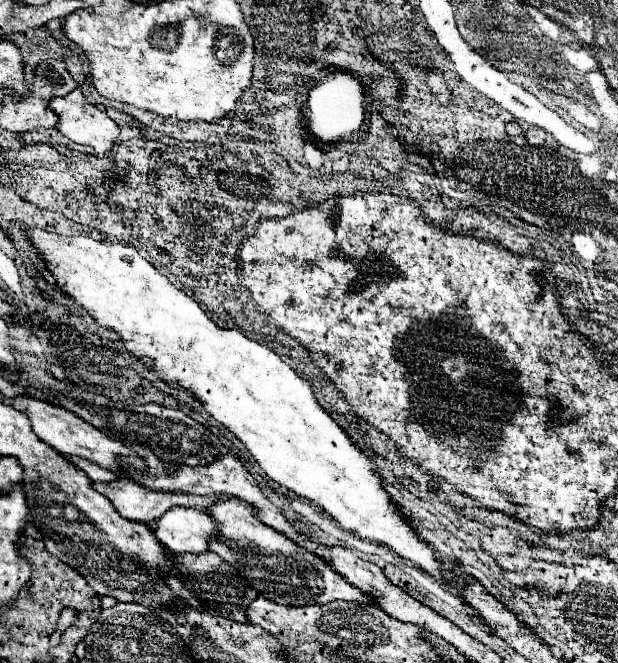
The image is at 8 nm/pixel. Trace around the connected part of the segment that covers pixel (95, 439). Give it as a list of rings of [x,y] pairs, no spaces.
[[[24,396],[24,398],[14,398],[14,408],[22,414],[26,414],[30,418],[32,430],[38,434],[38,438],[42,442],[46,442],[48,446],[52,446],[54,450],[62,452],[62,454],[78,454],[82,458],[88,458],[96,464],[100,464],[106,470],[114,470],[120,472],[120,464],[118,464],[118,456],[124,456],[134,468],[144,468],[142,458],[138,458],[136,454],[132,454],[132,450],[128,446],[124,446],[122,442],[116,442],[112,438],[108,438],[104,432],[100,432],[98,428],[94,428],[92,424],[76,418],[76,414],[70,414],[64,408],[52,406],[48,402],[36,400],[32,396]]]

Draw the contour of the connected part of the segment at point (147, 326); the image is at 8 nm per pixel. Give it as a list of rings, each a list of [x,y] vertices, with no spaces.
[[[26,228],[26,236],[36,248],[38,258],[44,262],[44,268],[52,276],[54,284],[66,296],[74,298],[74,302],[84,308],[100,326],[114,330],[122,340],[126,352],[154,370],[164,384],[184,390],[194,400],[198,400],[216,422],[220,422],[234,438],[238,438],[246,446],[246,450],[270,480],[328,512],[344,530],[350,530],[364,540],[388,546],[398,556],[418,564],[440,584],[446,584],[442,578],[442,564],[434,556],[432,546],[422,542],[416,536],[416,530],[392,506],[392,498],[382,488],[381,477],[374,462],[344,434],[344,430],[330,418],[330,414],[320,408],[310,384],[300,378],[268,346],[246,338],[244,334],[240,334],[240,330],[216,326],[214,320],[208,318],[206,312],[198,306],[198,302],[178,290],[166,274],[146,262],[132,246],[106,244],[88,236],[64,238],[38,228]]]

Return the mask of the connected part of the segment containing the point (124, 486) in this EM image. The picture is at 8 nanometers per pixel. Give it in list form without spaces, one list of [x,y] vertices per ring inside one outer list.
[[[118,478],[114,482],[104,482],[104,484],[98,484],[94,482],[94,488],[104,494],[112,504],[114,508],[126,518],[126,520],[132,520],[132,522],[152,522],[152,520],[158,520],[170,506],[184,506],[184,508],[196,508],[196,510],[202,510],[202,508],[208,508],[212,504],[216,504],[216,500],[224,500],[228,496],[216,496],[216,498],[204,498],[204,496],[192,496],[192,494],[164,494],[164,492],[154,492],[154,490],[148,490],[140,484],[136,484],[134,480],[130,478]]]

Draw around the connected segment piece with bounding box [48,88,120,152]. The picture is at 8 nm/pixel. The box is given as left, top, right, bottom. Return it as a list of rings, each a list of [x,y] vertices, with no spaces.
[[[76,88],[68,96],[52,98],[48,110],[58,114],[56,130],[68,140],[92,146],[96,152],[108,152],[120,134],[120,128],[96,106],[86,104],[82,92]]]

